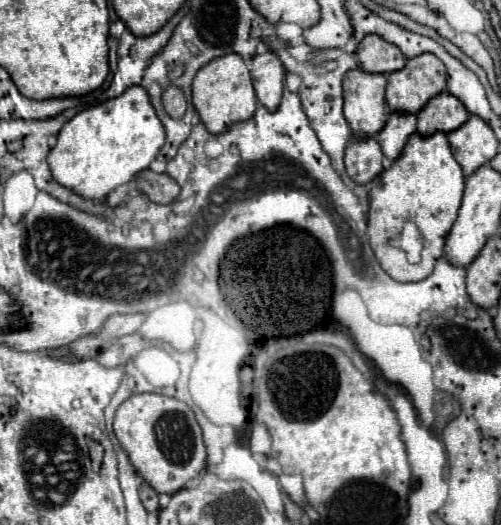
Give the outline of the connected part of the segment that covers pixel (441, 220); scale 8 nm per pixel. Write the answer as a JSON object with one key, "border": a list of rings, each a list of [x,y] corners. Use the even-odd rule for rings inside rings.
{"border":[[[436,132],[426,138],[412,134],[402,156],[388,170],[384,170],[374,184],[376,188],[370,188],[368,238],[380,266],[398,282],[424,280],[432,274],[436,260],[444,254],[444,242],[456,220],[464,192],[464,174],[452,156],[446,134]],[[396,218],[402,222],[414,222],[420,228],[424,248],[418,264],[410,264],[404,252],[390,244],[390,240],[396,238]]]}

